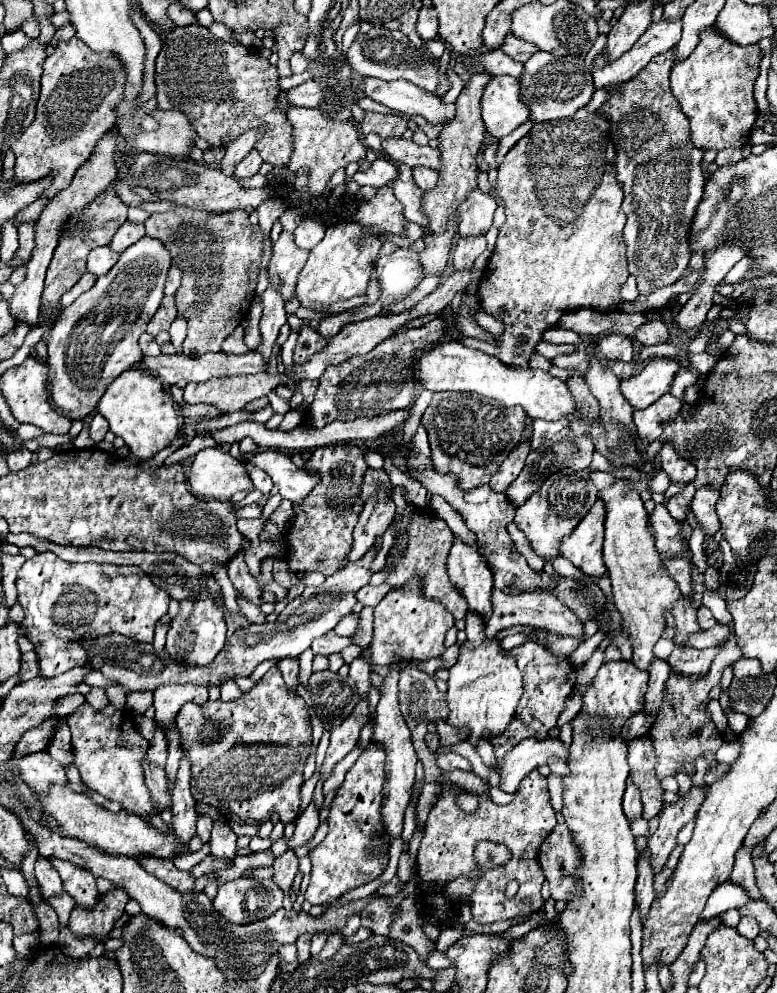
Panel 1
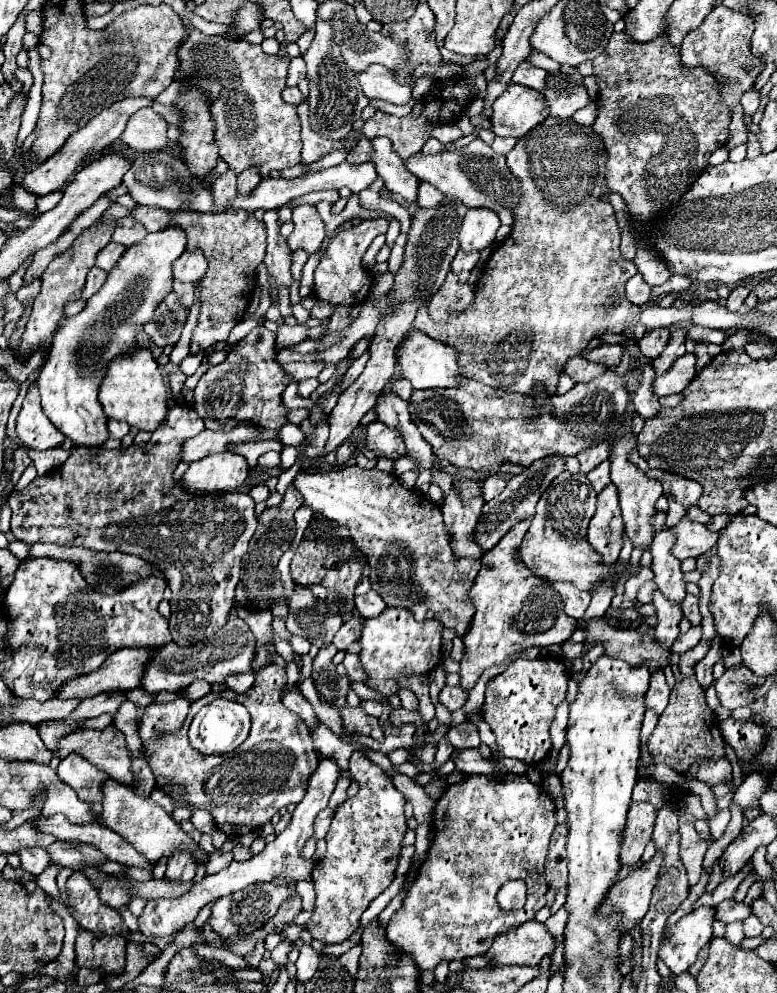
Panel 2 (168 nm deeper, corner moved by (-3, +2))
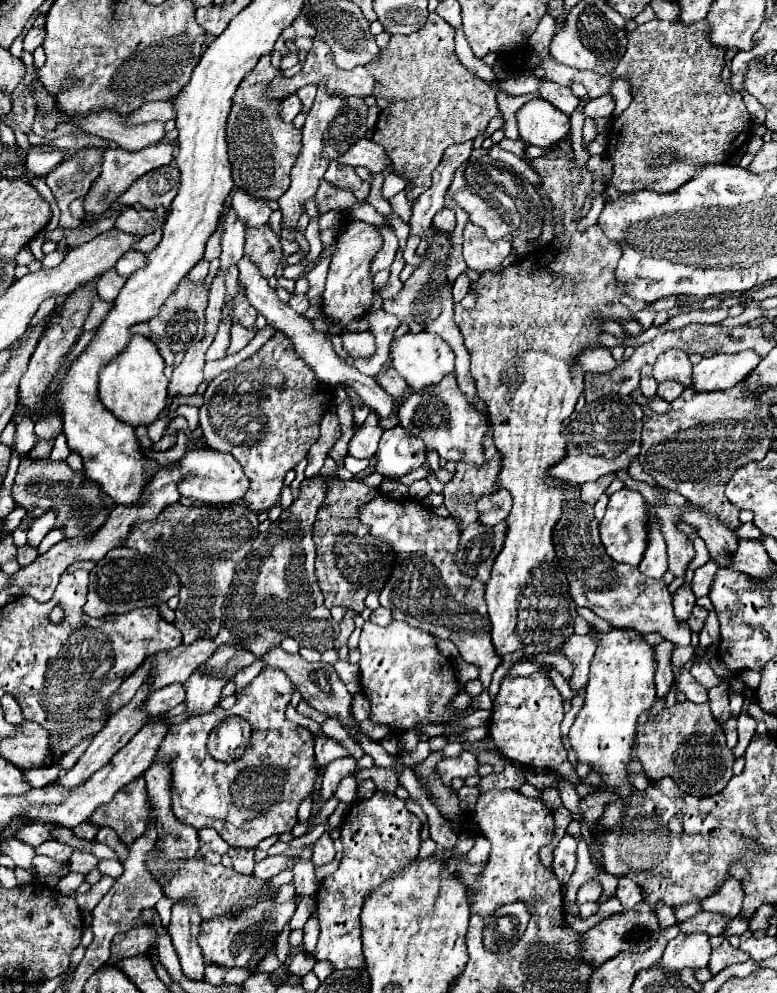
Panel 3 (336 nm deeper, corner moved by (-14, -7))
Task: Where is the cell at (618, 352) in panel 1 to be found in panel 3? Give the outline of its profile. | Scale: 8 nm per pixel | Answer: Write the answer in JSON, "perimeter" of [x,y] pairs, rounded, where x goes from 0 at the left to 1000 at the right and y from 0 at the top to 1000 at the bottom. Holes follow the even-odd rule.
{"perimeter":[[[780,349],[754,351],[754,355],[749,355],[749,360],[744,360],[744,366],[749,368],[749,372],[754,376],[782,376],[795,370],[795,366],[790,364],[790,360],[785,358],[785,353]]]}

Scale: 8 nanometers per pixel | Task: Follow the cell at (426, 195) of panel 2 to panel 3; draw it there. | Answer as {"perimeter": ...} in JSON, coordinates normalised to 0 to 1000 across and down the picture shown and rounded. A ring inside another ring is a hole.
{"perimeter":[[[571,208],[569,212],[564,212],[564,215],[559,217],[556,227],[559,227],[564,233],[582,235],[582,233],[584,233],[584,227],[587,227],[587,217],[584,217],[584,212],[577,210],[577,208]]]}

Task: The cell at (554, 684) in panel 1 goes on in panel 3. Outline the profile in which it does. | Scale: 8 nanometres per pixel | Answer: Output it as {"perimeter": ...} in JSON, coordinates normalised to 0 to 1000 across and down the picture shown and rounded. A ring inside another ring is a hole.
{"perimeter":[[[685,678],[680,682],[649,682],[644,696],[636,704],[633,722],[631,722],[631,742],[646,760],[656,766],[667,766],[682,774],[716,776],[739,791],[746,789],[739,772],[728,764],[728,754],[723,750],[721,728],[726,724],[723,700],[703,682],[703,678]]]}

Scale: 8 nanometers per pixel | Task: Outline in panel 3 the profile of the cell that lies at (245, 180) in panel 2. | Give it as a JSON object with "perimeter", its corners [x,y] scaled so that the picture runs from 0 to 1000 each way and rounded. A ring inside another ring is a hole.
{"perimeter":[[[304,190],[304,194],[299,196],[299,208],[317,227],[340,227],[350,217],[350,210],[345,208],[342,202],[329,200],[311,190]]]}

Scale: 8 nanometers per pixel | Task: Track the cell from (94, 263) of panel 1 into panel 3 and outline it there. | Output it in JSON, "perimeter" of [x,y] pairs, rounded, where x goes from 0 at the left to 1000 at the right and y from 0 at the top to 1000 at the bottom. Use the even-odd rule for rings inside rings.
{"perimeter":[[[165,253],[165,255],[160,255],[154,261],[152,261],[152,265],[149,265],[149,273],[152,273],[152,277],[157,277],[157,279],[165,279],[167,275],[172,275],[175,271],[180,271],[180,269],[185,269],[185,257],[183,255],[178,255],[178,253]]]}

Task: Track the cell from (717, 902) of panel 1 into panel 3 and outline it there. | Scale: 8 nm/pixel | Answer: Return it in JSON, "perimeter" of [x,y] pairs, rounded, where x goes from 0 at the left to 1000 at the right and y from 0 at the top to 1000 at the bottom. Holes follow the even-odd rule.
{"perimeter":[[[875,940],[857,952],[852,962],[852,974],[857,978],[870,978],[870,980],[883,974],[896,978],[911,972],[914,962],[916,962],[916,952],[909,940],[888,940],[888,942]]]}

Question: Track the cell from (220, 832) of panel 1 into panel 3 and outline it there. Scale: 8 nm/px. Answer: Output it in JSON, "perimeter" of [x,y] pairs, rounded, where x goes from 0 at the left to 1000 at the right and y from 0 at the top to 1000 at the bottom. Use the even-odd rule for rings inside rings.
{"perimeter":[[[368,857],[366,861],[355,861],[355,863],[342,863],[337,867],[329,867],[327,873],[327,881],[332,885],[342,885],[342,883],[353,883],[353,879],[363,873],[363,863],[373,863],[373,857]]]}

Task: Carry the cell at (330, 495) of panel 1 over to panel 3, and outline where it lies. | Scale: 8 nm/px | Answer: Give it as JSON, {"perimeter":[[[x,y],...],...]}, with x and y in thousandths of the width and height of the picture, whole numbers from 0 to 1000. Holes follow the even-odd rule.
{"perimeter":[[[476,416],[468,424],[466,434],[461,434],[448,447],[447,457],[458,462],[476,462],[483,459],[486,452],[492,432],[486,430],[486,418]]]}

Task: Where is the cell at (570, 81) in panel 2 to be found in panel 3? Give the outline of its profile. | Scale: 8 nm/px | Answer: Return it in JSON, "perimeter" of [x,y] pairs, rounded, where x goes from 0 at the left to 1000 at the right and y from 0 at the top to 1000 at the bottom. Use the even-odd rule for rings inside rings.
{"perimeter":[[[775,96],[770,100],[762,100],[754,108],[752,108],[752,114],[757,118],[785,118],[790,112],[790,100],[785,96]]]}

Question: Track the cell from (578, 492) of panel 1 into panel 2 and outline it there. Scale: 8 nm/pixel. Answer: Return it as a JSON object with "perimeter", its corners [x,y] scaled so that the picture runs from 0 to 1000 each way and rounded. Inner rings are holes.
{"perimeter":[[[722,475],[691,506],[691,516],[671,550],[673,566],[709,586],[735,586],[753,596],[763,596],[763,592],[773,586],[794,586],[810,566],[794,564],[792,568],[776,568],[773,560],[761,552],[761,548],[755,548],[755,530],[766,518],[766,504],[768,495],[755,479]]]}

